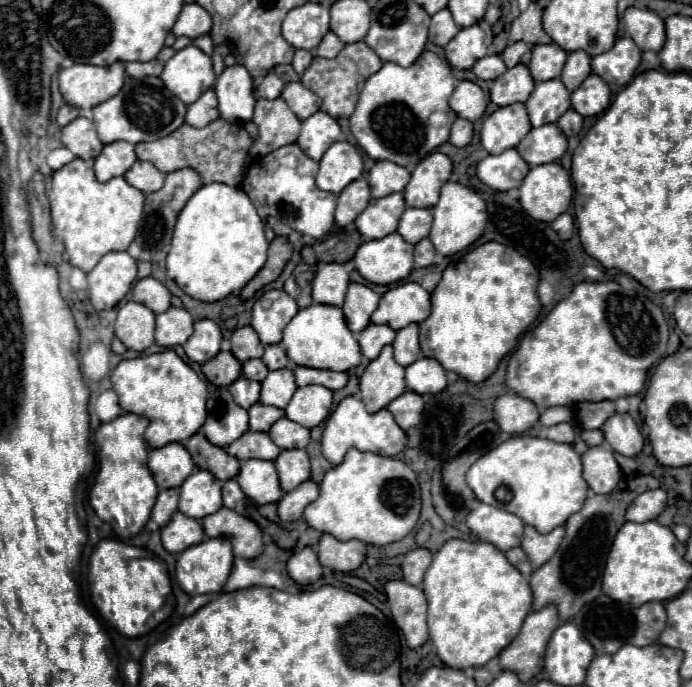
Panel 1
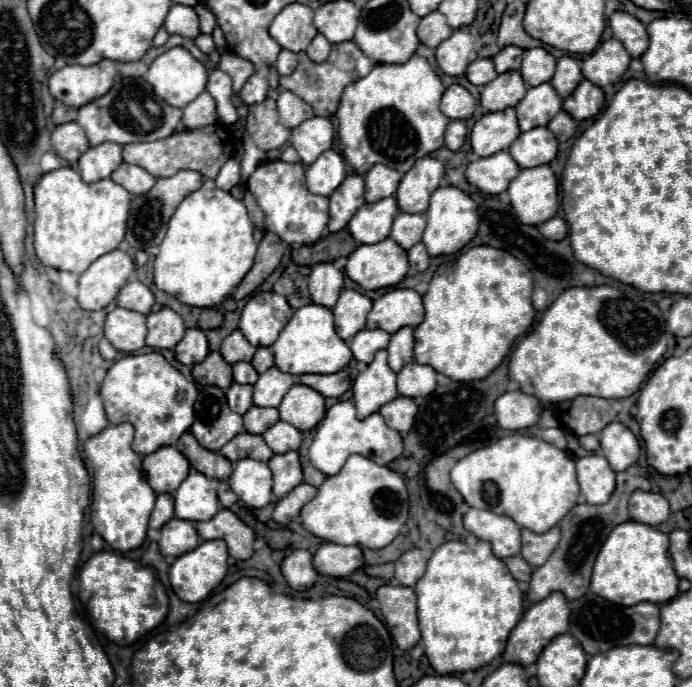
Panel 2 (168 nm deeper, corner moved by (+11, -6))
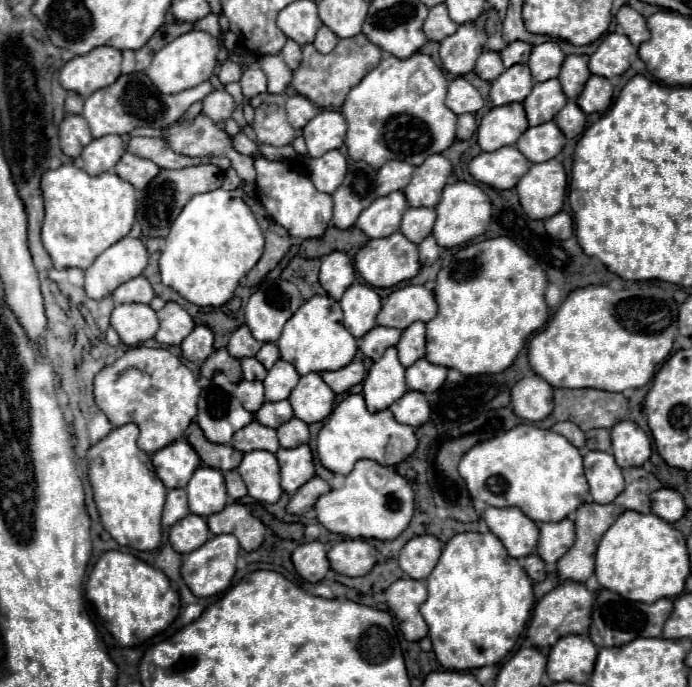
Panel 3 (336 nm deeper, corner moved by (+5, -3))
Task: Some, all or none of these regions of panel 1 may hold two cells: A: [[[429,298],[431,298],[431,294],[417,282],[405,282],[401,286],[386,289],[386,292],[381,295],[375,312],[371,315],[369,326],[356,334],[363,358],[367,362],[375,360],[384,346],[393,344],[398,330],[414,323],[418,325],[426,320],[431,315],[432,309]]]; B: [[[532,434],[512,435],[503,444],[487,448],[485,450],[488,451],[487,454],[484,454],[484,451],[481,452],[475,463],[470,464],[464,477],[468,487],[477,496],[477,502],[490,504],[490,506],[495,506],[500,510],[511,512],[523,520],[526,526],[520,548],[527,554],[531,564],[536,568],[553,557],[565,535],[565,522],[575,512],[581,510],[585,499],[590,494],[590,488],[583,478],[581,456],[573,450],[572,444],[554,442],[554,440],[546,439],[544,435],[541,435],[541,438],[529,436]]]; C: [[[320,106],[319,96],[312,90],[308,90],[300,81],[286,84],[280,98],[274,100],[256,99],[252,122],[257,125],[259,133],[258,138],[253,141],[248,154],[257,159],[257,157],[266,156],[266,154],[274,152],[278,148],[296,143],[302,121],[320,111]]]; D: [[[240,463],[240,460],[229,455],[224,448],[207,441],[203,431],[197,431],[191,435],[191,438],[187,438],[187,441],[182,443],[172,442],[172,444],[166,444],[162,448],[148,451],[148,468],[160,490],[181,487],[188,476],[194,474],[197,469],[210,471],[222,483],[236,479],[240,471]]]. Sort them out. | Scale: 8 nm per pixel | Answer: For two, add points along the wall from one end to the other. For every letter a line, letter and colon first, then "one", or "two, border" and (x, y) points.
A: two, border (371, 323), (384, 323), (396, 331)
B: two, border (526, 525), (532, 525), (541, 533), (546, 533), (558, 525), (563, 526)
C: two, border (280, 96), (290, 109), (301, 121)
D: two, border (182, 443), (191, 456), (198, 468)

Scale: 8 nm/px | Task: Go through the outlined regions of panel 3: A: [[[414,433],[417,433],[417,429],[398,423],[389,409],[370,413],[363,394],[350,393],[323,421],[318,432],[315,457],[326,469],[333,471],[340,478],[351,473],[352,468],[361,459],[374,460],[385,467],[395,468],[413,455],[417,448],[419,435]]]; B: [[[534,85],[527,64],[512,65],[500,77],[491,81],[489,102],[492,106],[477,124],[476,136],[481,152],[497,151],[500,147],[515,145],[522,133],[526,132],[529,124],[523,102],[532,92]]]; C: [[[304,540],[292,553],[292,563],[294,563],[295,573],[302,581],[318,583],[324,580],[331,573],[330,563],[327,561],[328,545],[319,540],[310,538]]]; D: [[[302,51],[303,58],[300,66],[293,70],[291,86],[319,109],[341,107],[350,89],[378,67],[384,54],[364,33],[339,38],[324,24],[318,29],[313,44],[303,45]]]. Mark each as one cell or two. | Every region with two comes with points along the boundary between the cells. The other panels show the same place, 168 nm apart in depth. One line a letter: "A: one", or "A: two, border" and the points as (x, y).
A: one
B: two, border (522, 102), (515, 101), (492, 106)
C: one
D: two, border (339, 38), (333, 49), (325, 53), (317, 50), (313, 44)

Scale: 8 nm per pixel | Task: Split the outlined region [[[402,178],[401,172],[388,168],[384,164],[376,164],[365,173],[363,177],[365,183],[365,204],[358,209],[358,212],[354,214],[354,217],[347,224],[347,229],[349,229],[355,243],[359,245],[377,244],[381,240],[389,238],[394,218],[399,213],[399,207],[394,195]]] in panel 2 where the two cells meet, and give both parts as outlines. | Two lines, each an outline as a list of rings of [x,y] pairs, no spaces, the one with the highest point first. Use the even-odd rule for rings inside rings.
[[[376,164],[368,169],[363,180],[365,183],[365,203],[373,203],[394,196],[403,175],[396,169],[384,164]]]
[[[394,196],[365,203],[350,219],[347,229],[355,243],[377,244],[389,238],[394,218],[398,213],[399,207]]]

